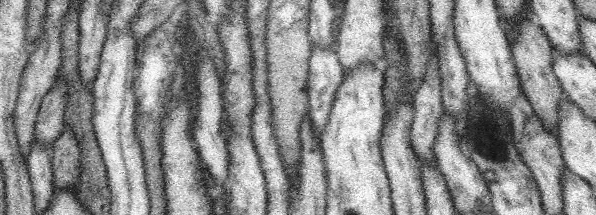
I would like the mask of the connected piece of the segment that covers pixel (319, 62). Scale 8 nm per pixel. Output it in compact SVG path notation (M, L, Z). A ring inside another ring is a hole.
M313 47L308 59L308 74L306 79L306 93L308 111L306 116L311 126L318 132L324 129L334 92L342 81L341 66L333 47Z

